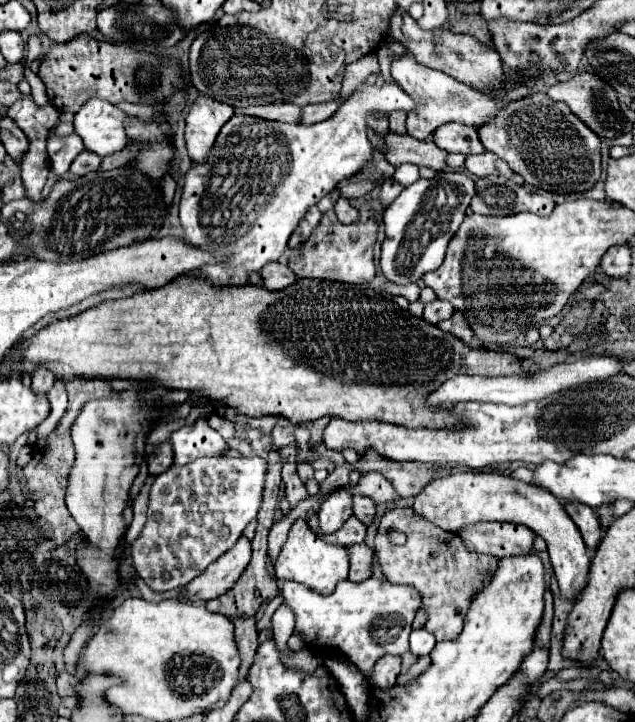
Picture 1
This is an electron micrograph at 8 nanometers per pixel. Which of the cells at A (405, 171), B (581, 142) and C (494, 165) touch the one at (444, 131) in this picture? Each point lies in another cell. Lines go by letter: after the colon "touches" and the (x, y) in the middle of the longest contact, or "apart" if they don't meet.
A: apart
B: touches (480, 140)
C: touches (475, 153)

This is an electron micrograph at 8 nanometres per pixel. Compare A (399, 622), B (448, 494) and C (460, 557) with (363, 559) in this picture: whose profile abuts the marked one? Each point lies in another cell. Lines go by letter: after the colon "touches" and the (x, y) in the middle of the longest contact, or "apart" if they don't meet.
A: touches (359, 581)
B: apart
C: touches (373, 557)

